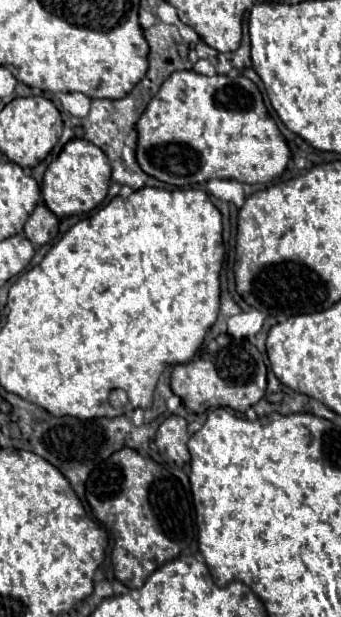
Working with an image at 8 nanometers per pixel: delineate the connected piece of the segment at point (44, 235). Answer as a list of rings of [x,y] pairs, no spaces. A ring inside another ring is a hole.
[[[38,205],[24,225],[24,233],[34,245],[50,243],[58,233],[58,217],[46,207]]]

